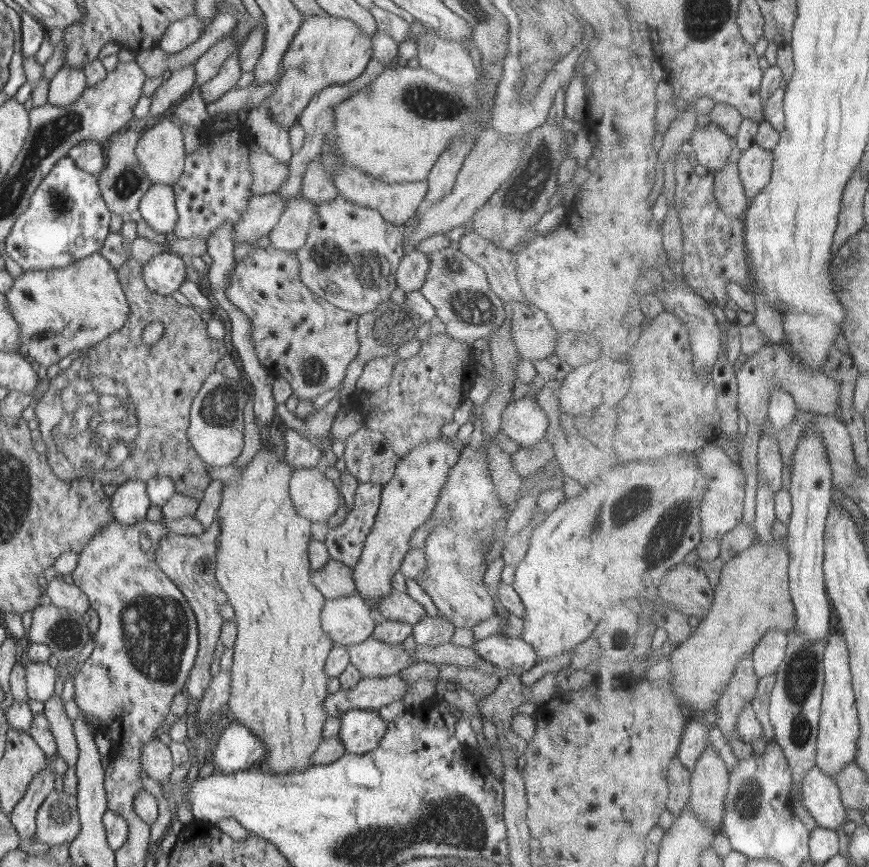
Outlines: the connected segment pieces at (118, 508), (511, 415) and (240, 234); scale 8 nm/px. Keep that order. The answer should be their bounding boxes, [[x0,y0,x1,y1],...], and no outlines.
[[110,480,151,526],[501,396,548,446],[233,193,288,244]]

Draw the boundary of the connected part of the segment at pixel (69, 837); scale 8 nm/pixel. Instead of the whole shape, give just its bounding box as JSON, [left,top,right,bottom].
[34,791,81,850]

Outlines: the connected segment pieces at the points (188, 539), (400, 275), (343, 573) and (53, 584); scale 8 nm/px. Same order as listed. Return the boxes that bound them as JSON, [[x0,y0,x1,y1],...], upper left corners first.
[[156,518,228,699],[396,251,430,293],[310,558,357,600],[46,578,89,615]]

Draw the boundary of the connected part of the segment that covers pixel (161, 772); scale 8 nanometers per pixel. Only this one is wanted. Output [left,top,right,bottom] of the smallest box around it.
[140,738,174,782]

